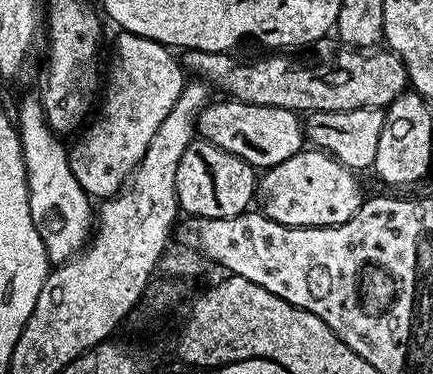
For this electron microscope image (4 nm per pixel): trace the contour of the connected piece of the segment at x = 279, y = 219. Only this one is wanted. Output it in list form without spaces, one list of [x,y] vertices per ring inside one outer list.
[[[306,147],[302,152],[292,155],[292,159],[284,159],[284,163],[261,174],[256,185],[256,201],[257,204],[262,204],[259,205],[260,212],[264,216],[276,223],[284,223],[288,227],[323,229],[329,225],[343,225],[358,214],[358,208],[362,206],[364,200],[364,192],[362,193],[354,177],[357,177],[355,170],[340,164],[335,157],[323,153],[321,149]]]

